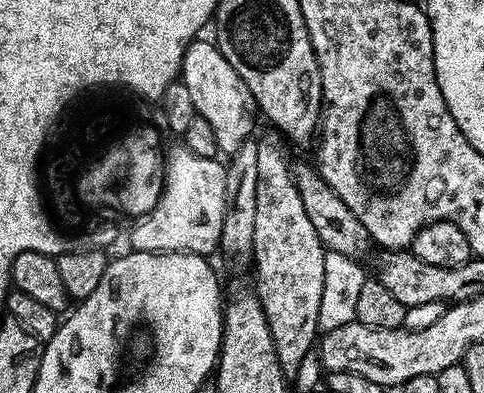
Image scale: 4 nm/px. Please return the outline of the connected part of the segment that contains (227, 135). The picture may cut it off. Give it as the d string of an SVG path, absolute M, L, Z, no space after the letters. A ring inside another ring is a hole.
M199 38L191 41L186 48L180 80L191 95L195 113L211 123L219 153L231 156L253 135L256 105L244 80L228 65L228 60L220 54L217 45L206 40Z

